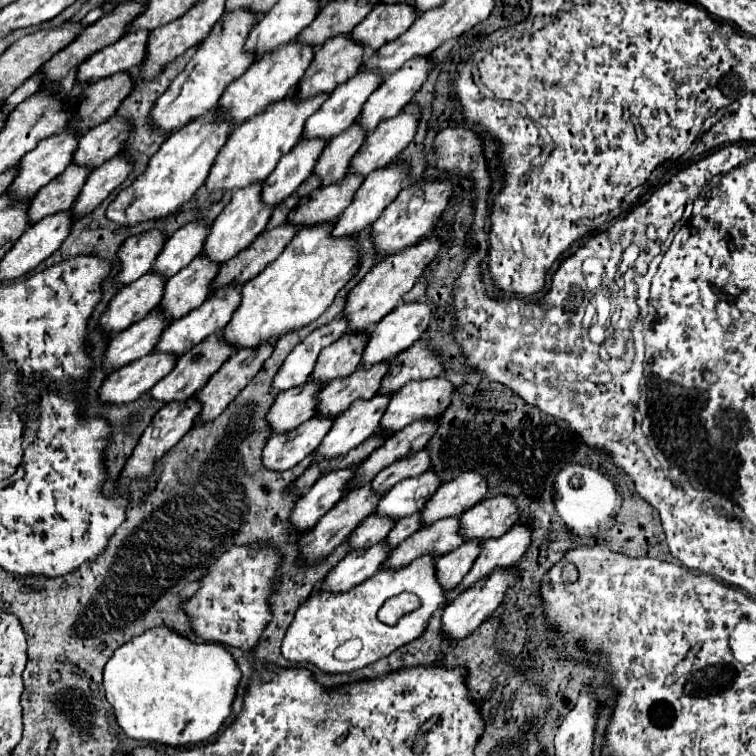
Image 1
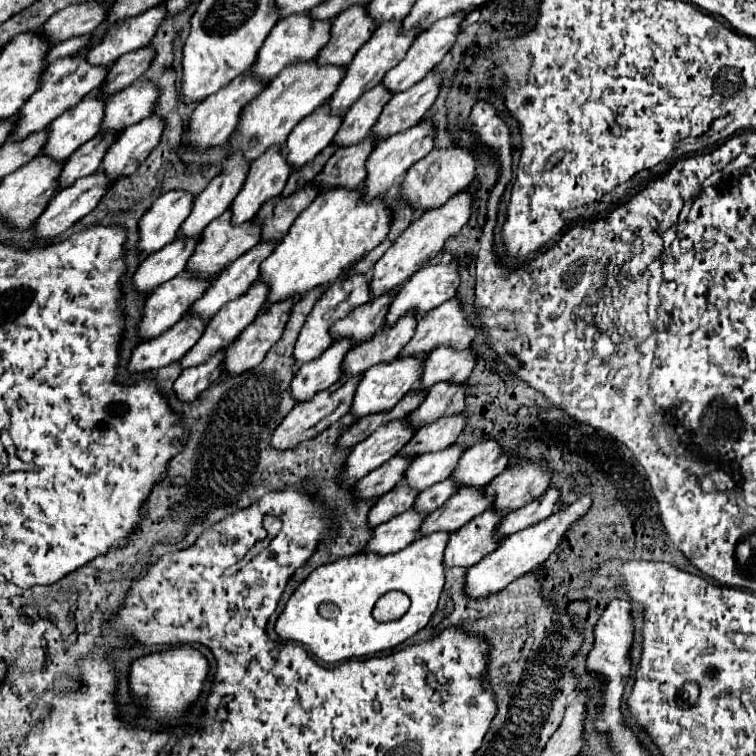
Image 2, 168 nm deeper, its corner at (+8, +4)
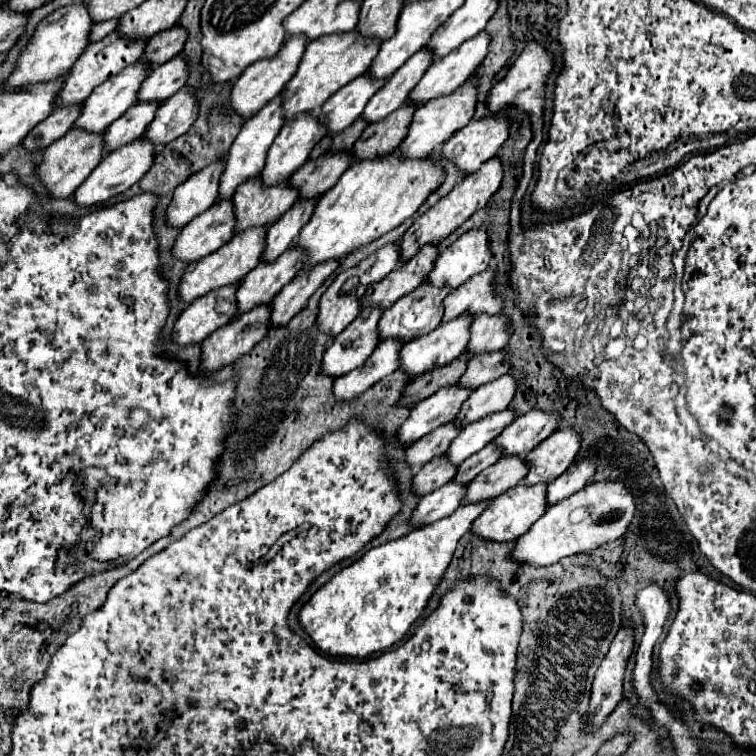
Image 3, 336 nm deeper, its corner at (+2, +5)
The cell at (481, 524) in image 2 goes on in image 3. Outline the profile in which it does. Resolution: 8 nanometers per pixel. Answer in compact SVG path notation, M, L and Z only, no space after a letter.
M521 481L519 485L511 487L509 491L505 491L497 499L493 499L489 503L489 507L481 513L481 517L477 517L477 521L473 523L471 529L473 529L473 533L477 533L485 539L513 541L513 539L521 537L535 523L535 519L543 515L545 509L547 509L547 483L527 485L525 481Z

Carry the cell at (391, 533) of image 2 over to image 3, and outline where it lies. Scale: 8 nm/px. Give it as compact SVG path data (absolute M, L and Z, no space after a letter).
M457 481L445 483L443 487L435 489L433 493L421 499L421 503L413 513L413 521L423 527L433 523L435 519L451 515L461 505L465 493L467 493L467 483L457 483Z

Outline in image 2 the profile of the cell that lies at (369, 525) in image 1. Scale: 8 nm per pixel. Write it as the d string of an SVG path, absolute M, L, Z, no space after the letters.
M397 484L391 492L383 494L371 506L371 510L367 514L367 526L377 528L379 524L391 520L393 516L409 510L413 506L413 502L415 502L415 496L417 496L417 492L407 492L407 488L399 488L399 484Z

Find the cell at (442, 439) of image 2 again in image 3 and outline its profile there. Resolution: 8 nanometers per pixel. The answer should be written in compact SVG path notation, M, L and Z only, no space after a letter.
M501 375L495 381L489 381L477 391L473 391L471 399L467 399L455 419L457 425L469 425L493 411L501 411L509 407L517 391L517 381L511 375Z

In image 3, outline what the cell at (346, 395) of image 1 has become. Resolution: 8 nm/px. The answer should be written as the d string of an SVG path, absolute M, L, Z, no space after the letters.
M421 283L417 289L413 289L411 293L403 295L399 301L395 301L385 315L381 317L381 339L389 339L389 337L399 337L401 341L411 341L419 335L431 333L443 317L443 299L451 293L451 289L445 287L435 287L431 283Z

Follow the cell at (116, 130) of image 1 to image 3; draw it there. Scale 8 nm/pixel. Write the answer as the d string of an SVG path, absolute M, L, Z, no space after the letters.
M173 57L165 65L159 65L151 71L145 83L139 89L139 101L165 101L175 95L189 79L187 61L183 57Z

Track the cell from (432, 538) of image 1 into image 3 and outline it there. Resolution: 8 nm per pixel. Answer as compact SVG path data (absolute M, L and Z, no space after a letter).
M517 455L501 457L495 465L481 471L469 483L469 491L463 499L463 505L477 503L483 499L495 499L497 495L501 495L507 489L511 489L513 485L517 485L525 475L527 475L527 465L525 465L523 457L517 457Z

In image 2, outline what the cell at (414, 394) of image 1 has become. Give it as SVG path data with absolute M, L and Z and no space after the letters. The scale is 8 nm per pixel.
M437 348L425 358L421 378L415 390L427 392L439 382L463 384L471 374L471 364L475 364L471 348L463 352L451 352L451 348Z

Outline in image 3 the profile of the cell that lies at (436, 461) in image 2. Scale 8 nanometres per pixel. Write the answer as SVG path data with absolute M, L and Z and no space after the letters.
M509 407L509 409L503 409L503 411L495 411L495 413L483 417L479 421L475 421L475 423L469 423L461 431L461 435L451 443L445 457L453 465L461 465L469 455L477 453L491 439L495 439L495 435L499 435L513 419L517 419L517 411Z

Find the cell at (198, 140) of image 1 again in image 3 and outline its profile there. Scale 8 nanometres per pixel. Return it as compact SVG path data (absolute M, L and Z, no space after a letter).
M291 35L291 37L285 39L285 43L283 43L283 47L281 47L281 51L277 55L255 61L253 65L249 65L241 73L241 77L233 83L233 89L231 89L231 105L243 119L249 119L251 115L255 115L265 103L269 103L275 95L279 95L283 91L285 83L289 83L289 79L295 75L295 71L297 71L297 67L301 63L307 41L309 39L305 35Z

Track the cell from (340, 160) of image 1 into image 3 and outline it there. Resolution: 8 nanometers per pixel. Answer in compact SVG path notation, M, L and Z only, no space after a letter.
M419 49L413 57L409 57L409 61L393 77L389 77L387 85L379 89L373 95L373 99L369 99L363 111L363 117L369 123L373 123L379 119L385 119L389 113L399 109L433 61L435 61L435 55L431 55L429 49Z

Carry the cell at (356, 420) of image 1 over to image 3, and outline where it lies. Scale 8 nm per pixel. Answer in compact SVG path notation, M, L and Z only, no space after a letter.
M459 315L447 323L441 323L435 331L421 335L403 345L399 367L415 379L429 367L441 367L441 363L449 363L461 355L469 343L469 327L473 323L473 315Z

